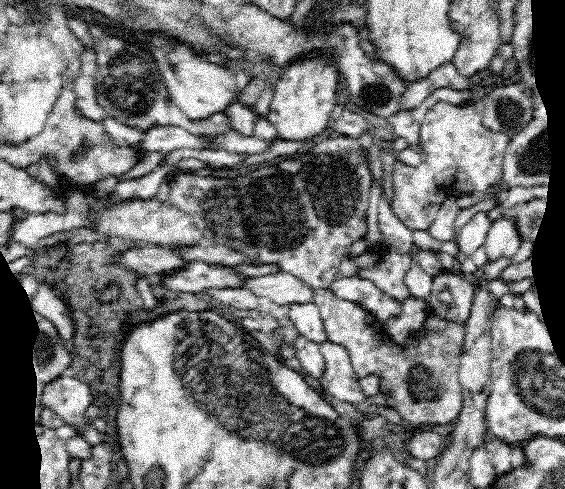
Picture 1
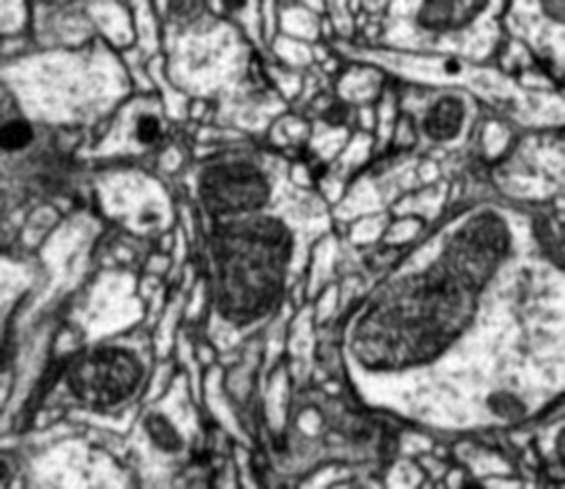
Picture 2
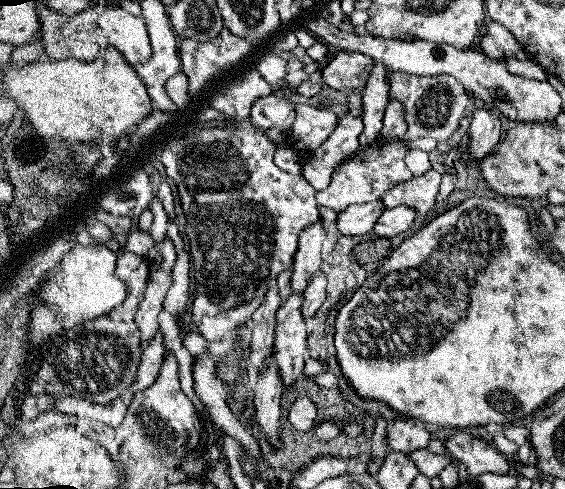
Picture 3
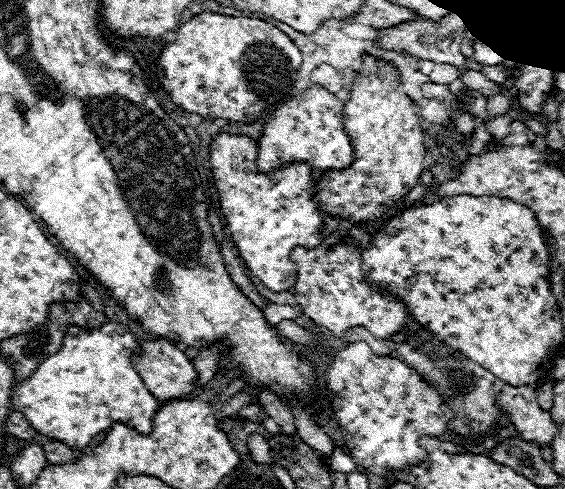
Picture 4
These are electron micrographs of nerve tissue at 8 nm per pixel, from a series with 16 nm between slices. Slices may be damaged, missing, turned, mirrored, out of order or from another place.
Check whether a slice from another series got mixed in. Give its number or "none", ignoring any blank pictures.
4

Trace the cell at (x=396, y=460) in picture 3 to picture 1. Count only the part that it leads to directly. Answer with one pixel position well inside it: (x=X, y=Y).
(x=68, y=398)

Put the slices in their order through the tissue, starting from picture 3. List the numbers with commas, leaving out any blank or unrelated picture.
3, 2, 1

